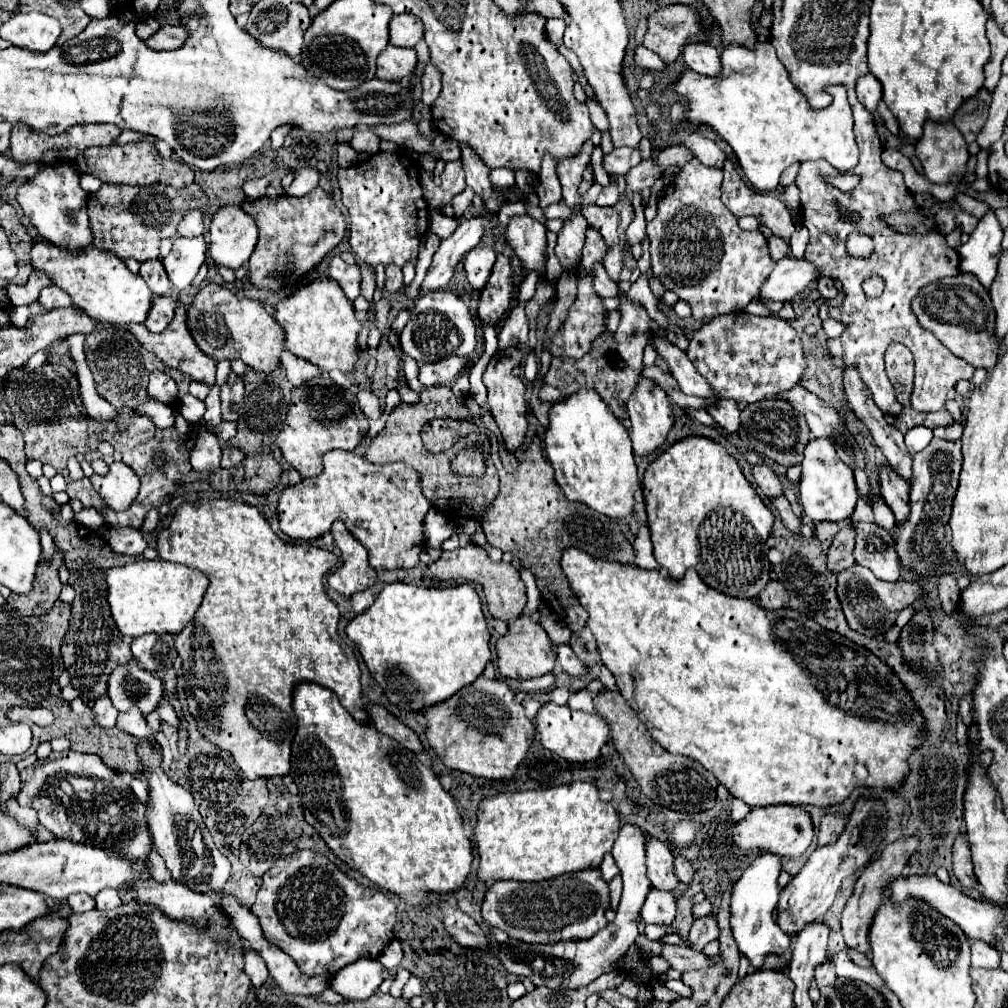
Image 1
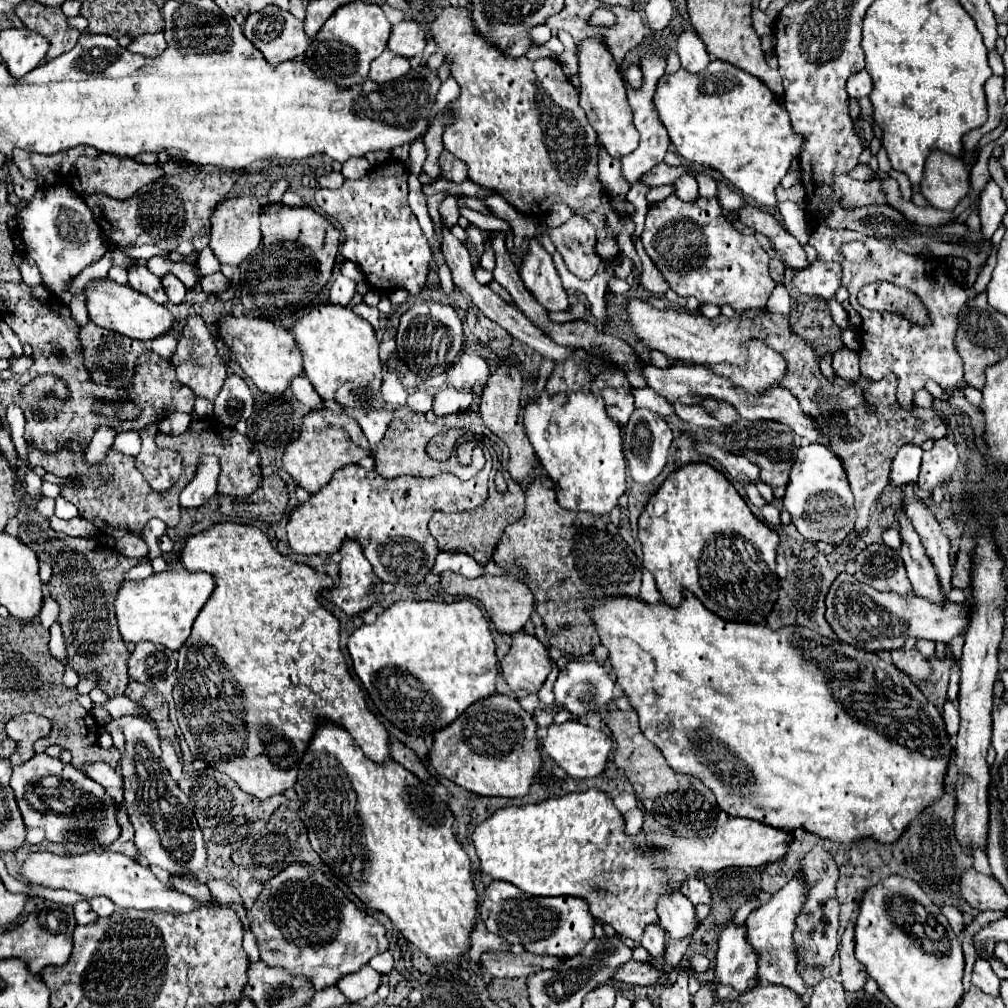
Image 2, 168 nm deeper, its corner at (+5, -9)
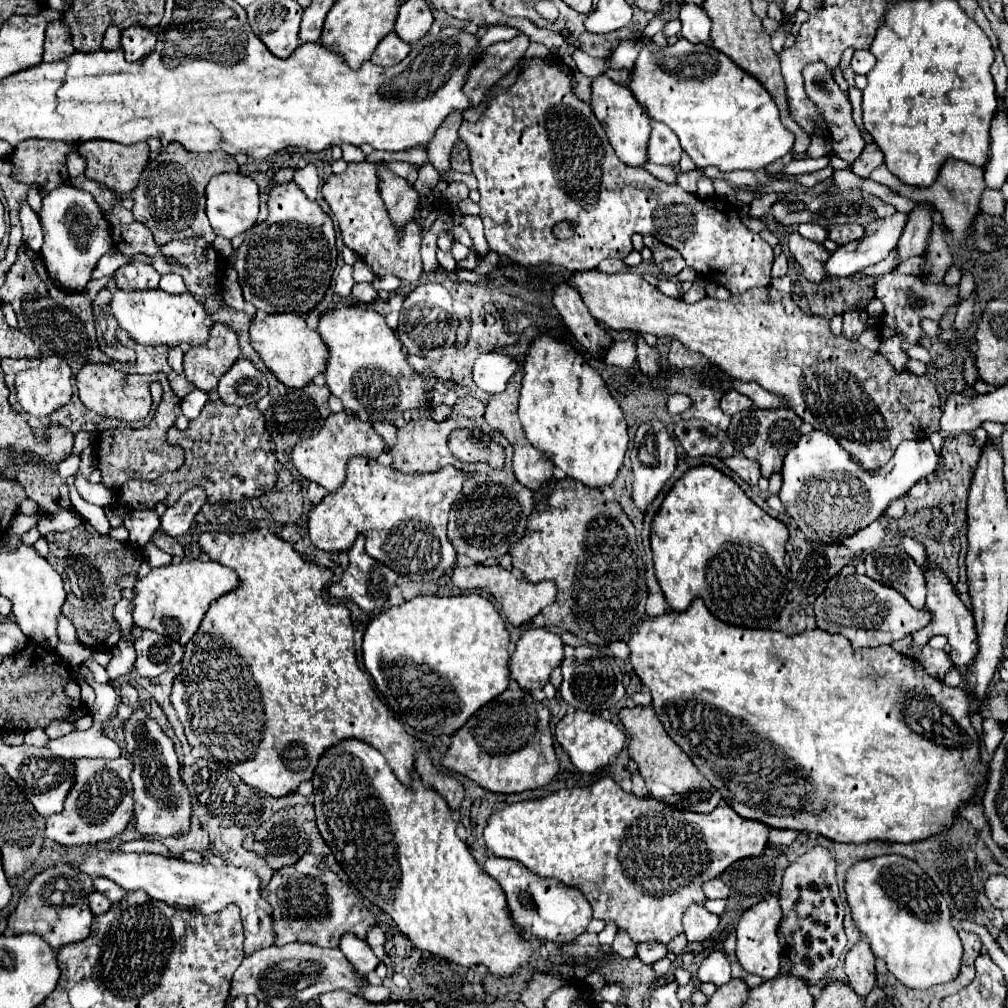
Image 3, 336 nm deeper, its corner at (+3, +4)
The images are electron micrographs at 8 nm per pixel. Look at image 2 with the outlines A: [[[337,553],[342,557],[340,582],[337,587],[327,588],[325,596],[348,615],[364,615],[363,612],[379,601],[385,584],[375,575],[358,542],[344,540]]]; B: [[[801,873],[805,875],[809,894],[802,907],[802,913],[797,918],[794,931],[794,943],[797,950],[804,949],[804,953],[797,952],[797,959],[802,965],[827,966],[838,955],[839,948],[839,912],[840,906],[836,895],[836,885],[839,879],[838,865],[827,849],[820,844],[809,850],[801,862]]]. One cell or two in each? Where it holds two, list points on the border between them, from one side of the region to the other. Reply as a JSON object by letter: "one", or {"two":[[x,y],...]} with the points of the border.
{"A":"one","B":"one"}

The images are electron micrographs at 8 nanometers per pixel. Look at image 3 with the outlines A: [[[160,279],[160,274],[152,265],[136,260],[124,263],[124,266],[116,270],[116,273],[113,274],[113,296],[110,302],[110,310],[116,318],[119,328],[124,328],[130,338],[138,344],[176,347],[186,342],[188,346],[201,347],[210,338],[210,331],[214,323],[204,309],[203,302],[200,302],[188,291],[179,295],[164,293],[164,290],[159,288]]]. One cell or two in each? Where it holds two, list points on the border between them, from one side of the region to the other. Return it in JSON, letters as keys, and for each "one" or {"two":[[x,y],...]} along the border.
{"A":{"two":[[158,286],[156,289],[134,291],[127,291],[117,287],[113,288]]}}

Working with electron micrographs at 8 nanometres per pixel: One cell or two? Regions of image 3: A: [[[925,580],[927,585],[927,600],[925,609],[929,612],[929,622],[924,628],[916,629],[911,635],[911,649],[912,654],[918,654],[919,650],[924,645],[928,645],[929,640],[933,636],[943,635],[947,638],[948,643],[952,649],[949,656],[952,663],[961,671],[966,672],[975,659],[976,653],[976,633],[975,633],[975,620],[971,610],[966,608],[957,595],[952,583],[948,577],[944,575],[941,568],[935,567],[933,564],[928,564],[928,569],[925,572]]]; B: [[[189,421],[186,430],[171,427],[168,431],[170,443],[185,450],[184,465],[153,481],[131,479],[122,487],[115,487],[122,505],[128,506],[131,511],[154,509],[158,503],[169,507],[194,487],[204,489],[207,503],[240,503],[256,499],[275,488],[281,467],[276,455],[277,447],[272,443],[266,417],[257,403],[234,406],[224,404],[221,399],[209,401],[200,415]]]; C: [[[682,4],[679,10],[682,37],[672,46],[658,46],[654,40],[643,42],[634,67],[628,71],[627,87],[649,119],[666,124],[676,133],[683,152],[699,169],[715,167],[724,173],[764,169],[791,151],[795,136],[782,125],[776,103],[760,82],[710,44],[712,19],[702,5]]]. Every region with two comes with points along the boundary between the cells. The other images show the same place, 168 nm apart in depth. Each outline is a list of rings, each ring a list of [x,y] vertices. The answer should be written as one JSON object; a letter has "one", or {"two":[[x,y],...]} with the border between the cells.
{"A":"one","B":"one","C":{"two":[[682,37],[694,43],[709,44]]}}

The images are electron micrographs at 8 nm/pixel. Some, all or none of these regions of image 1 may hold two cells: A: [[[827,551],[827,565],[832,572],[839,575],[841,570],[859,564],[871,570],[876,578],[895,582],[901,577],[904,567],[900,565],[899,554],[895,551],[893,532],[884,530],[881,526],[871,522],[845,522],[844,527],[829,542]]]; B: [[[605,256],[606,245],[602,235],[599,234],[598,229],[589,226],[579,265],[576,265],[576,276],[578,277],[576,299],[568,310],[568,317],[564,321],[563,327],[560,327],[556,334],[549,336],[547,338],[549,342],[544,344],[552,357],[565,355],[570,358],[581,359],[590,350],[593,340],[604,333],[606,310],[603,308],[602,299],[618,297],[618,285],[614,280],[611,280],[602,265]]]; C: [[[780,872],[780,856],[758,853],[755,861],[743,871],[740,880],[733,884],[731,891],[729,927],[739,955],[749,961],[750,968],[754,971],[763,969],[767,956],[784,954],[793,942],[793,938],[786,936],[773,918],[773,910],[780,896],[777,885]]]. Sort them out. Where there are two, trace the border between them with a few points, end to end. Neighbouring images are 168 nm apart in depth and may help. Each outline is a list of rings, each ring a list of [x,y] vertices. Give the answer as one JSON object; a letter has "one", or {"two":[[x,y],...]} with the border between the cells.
{"A":{"two":[[853,523],[855,529],[853,556],[856,563]]},"B":{"two":[[601,263],[596,262],[593,265],[591,282],[593,290],[602,298]]},"C":"one"}

